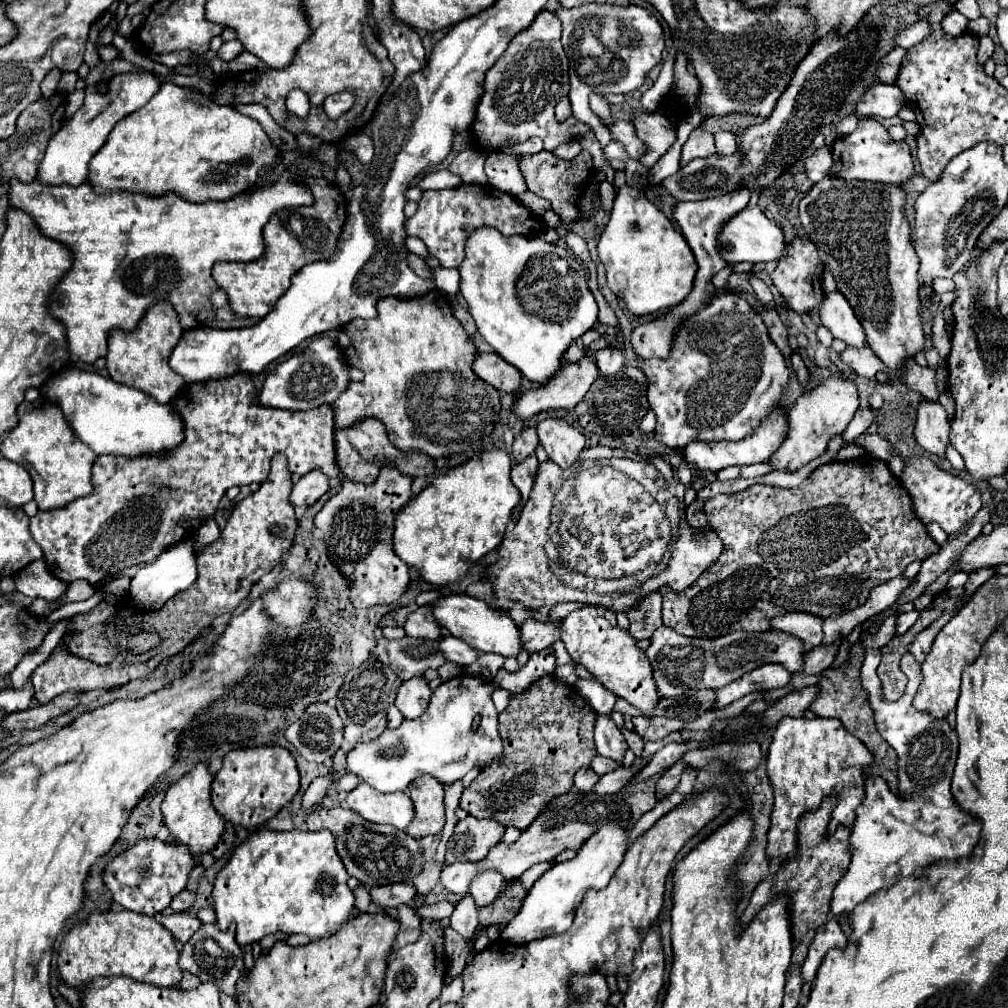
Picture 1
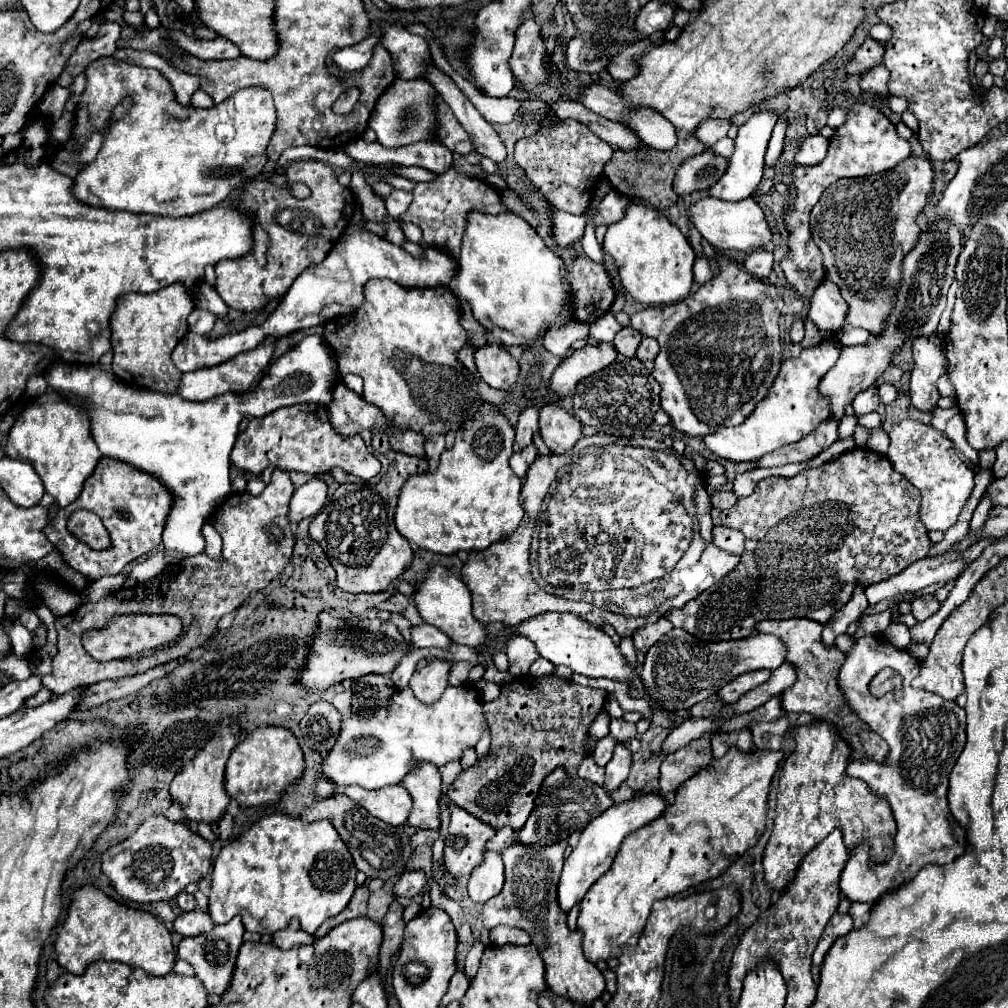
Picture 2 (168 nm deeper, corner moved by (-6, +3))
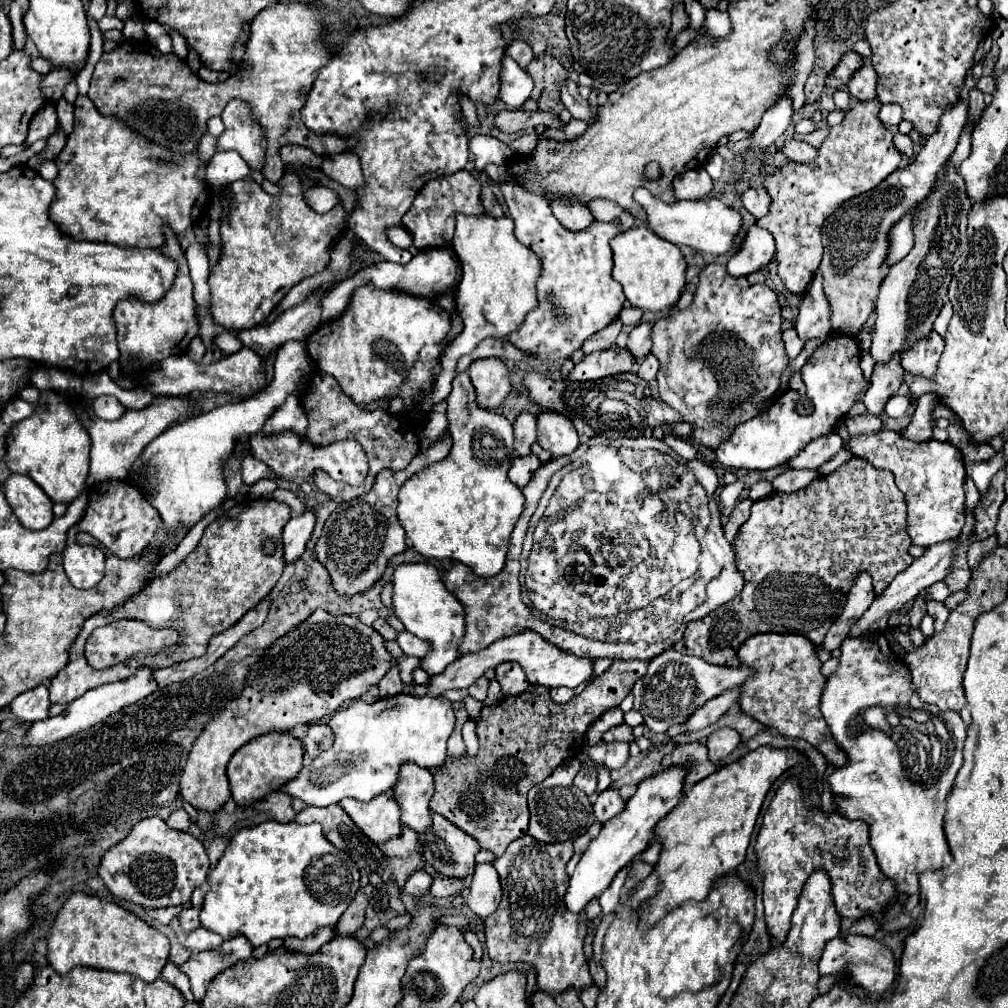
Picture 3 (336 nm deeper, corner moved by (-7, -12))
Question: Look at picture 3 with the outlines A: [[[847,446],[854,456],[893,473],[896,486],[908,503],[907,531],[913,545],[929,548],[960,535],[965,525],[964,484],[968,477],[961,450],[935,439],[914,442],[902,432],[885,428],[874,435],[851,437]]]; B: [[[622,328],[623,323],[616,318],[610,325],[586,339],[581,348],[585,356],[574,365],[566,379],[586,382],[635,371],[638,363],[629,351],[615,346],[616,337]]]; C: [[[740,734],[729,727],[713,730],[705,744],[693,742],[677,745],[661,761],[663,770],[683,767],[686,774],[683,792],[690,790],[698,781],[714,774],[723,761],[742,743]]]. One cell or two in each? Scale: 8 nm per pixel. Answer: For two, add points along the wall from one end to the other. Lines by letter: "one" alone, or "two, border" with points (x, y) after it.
A: one
B: two, border (615, 347), (596, 350), (585, 355)
C: two, border (705, 743), (708, 751), (707, 757), (711, 762), (719, 765)

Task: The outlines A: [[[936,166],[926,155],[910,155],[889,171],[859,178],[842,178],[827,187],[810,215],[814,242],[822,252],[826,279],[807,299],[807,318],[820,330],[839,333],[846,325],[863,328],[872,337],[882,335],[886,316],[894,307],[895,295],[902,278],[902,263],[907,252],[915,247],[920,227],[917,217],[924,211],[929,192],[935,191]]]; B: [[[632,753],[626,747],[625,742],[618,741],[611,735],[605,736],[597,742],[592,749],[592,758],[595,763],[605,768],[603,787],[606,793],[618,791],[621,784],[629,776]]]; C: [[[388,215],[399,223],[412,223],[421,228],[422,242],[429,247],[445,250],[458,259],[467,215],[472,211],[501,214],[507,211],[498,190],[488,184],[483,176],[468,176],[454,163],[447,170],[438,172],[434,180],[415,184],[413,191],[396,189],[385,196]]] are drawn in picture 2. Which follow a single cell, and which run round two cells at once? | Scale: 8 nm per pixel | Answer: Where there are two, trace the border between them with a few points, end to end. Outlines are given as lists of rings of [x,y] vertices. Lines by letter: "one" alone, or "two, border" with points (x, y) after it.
A: two, border (826, 279), (828, 278), (838, 288), (840, 295), (846, 302), (846, 324)
B: two, border (618, 741), (610, 760), (604, 767)
C: two, border (412, 191), (412, 199), (398, 221)

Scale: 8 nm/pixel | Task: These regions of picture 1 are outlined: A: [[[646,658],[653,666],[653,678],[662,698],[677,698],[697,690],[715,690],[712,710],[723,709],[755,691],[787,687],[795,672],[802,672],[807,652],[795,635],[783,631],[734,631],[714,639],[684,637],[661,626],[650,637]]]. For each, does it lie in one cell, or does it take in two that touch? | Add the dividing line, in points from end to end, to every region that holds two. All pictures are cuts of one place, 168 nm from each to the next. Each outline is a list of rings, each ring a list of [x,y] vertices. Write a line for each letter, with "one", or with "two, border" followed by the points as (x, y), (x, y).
A: two, border (792, 673), (777, 662), (768, 662), (745, 672), (738, 678), (715, 690)

